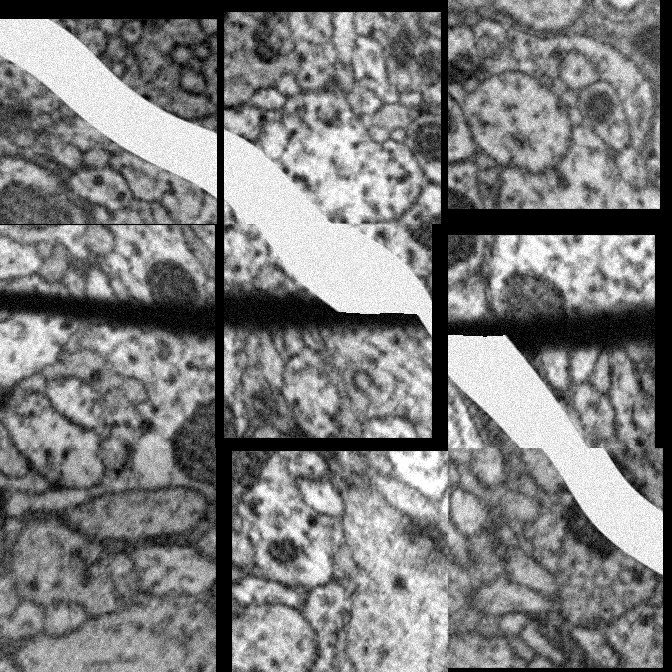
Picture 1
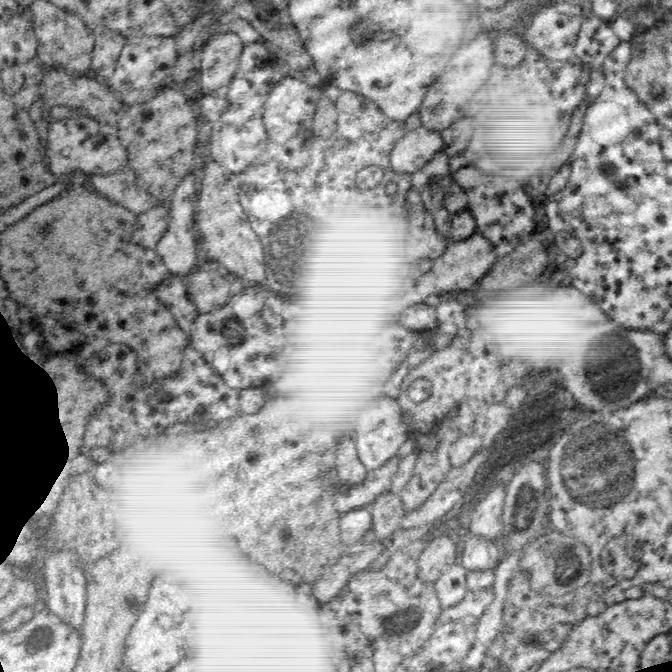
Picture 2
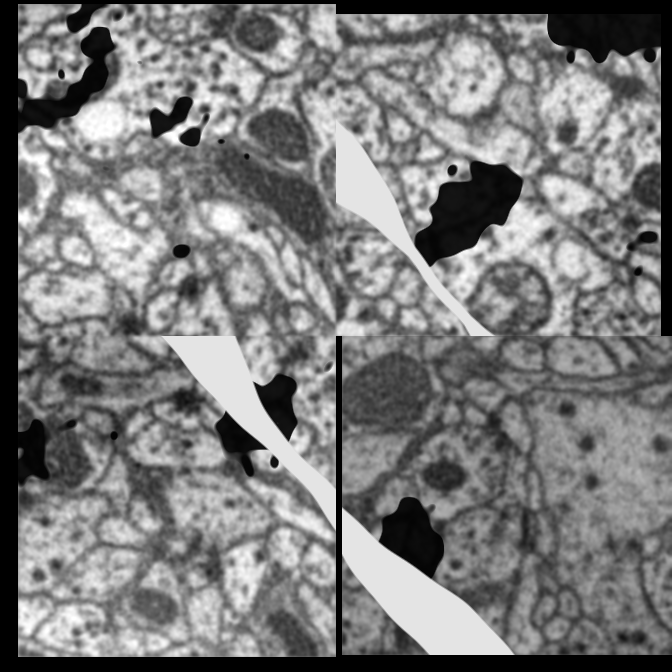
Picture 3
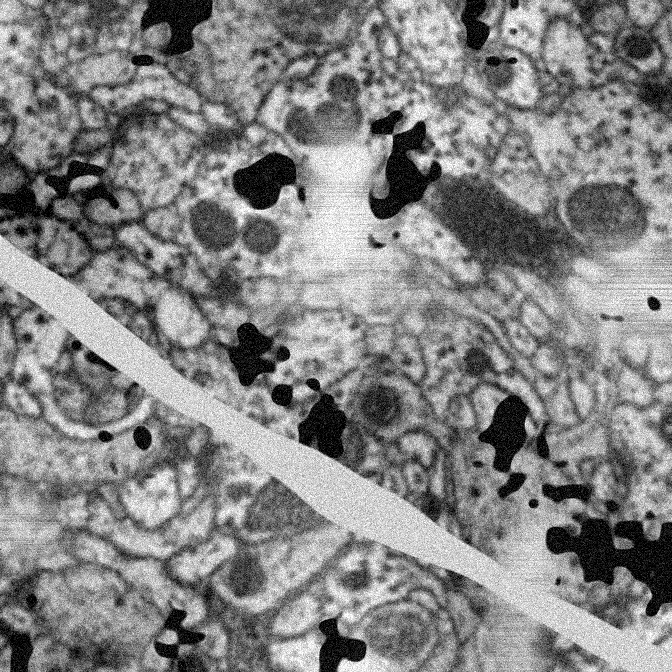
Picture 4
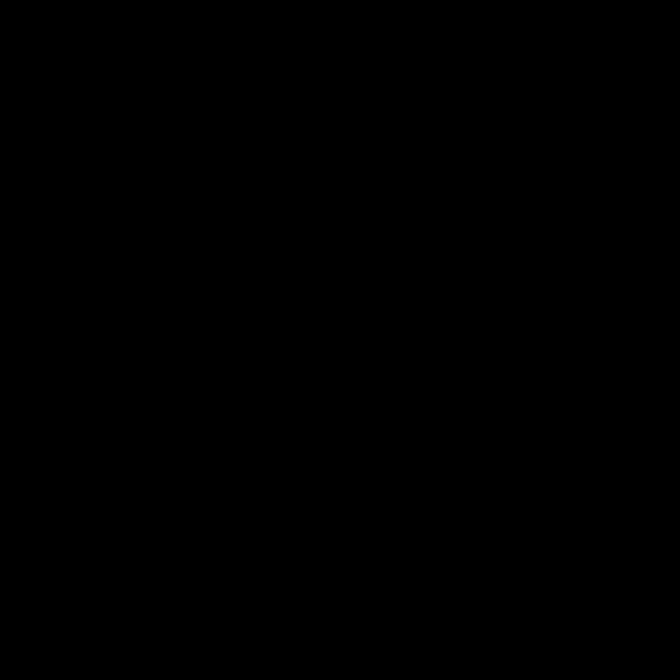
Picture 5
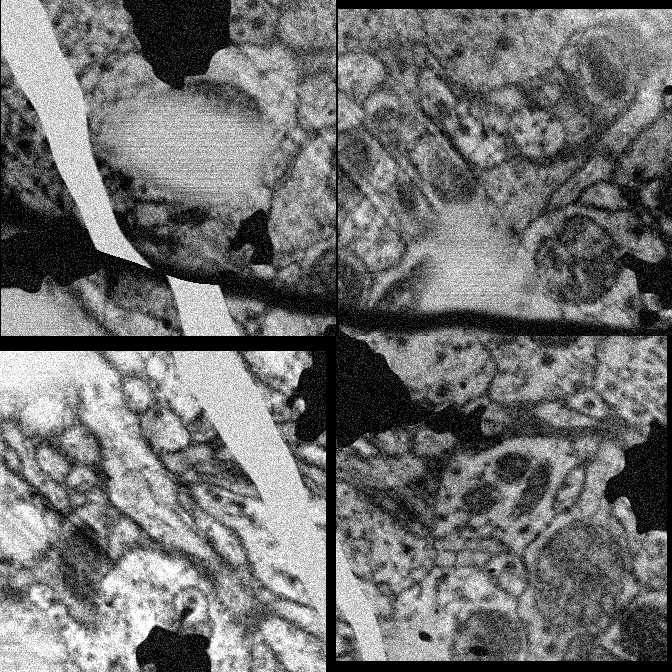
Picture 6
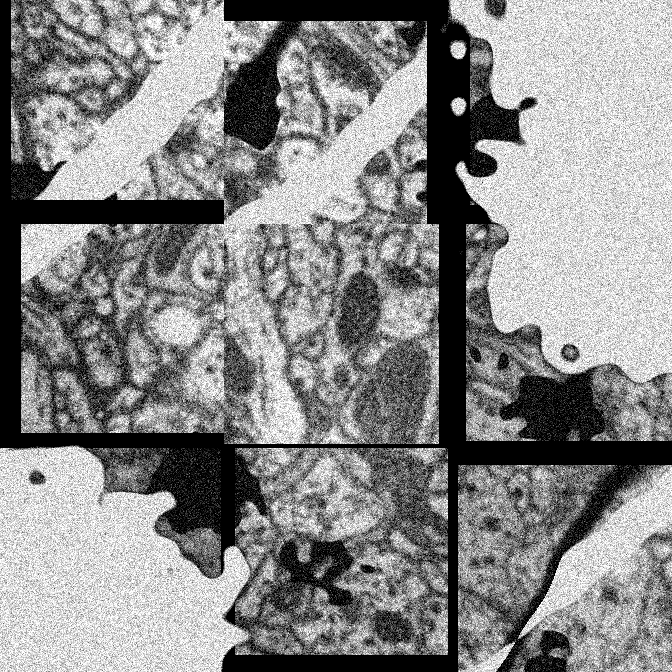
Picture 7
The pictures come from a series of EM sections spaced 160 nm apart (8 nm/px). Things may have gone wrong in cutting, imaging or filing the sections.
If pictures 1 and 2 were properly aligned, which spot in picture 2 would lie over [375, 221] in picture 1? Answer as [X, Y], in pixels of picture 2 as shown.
[600, 286]

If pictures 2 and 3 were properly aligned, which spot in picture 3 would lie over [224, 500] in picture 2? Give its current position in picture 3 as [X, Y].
[614, 526]

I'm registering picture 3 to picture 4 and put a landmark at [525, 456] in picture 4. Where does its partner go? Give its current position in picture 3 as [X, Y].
[602, 389]

